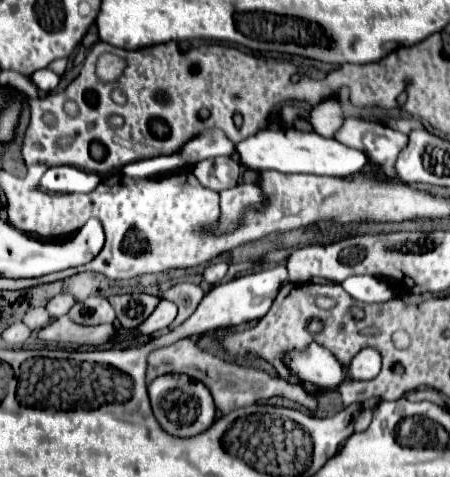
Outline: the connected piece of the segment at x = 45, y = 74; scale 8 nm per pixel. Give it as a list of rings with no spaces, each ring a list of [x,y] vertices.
[[[48,68],[34,72],[30,78],[32,78],[32,82],[38,86],[38,90],[42,90],[42,92],[52,92],[52,90],[58,86],[58,82],[60,82],[60,76],[54,74],[54,72],[48,70]]]

